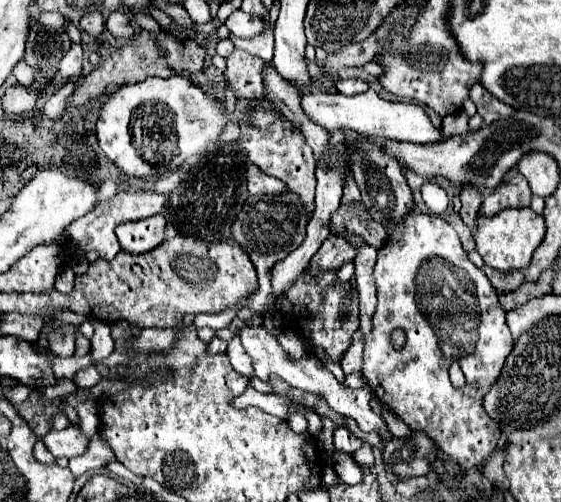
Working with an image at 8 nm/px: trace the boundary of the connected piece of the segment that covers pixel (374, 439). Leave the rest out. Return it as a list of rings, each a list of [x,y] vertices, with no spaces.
[[[372,431],[372,433],[360,433],[358,435],[362,441],[366,441],[366,443],[370,443],[374,449],[378,449],[378,451],[382,451],[384,449],[384,439],[382,439],[382,435],[378,433],[378,431]]]

